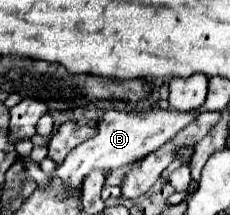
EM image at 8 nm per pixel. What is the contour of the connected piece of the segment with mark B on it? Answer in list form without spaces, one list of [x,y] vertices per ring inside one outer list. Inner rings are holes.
[[[171,108],[167,110],[151,110],[151,112],[117,112],[117,110],[109,110],[105,112],[103,120],[97,126],[97,136],[79,144],[75,150],[71,150],[67,154],[67,158],[57,166],[57,170],[53,172],[65,186],[67,194],[79,192],[83,188],[85,178],[89,176],[91,170],[101,170],[103,174],[109,174],[121,166],[127,166],[131,162],[143,160],[147,154],[155,152],[157,148],[161,148],[169,138],[173,138],[181,128],[185,128],[187,124],[191,124],[195,120],[199,112],[191,112],[191,114],[179,114]]]

